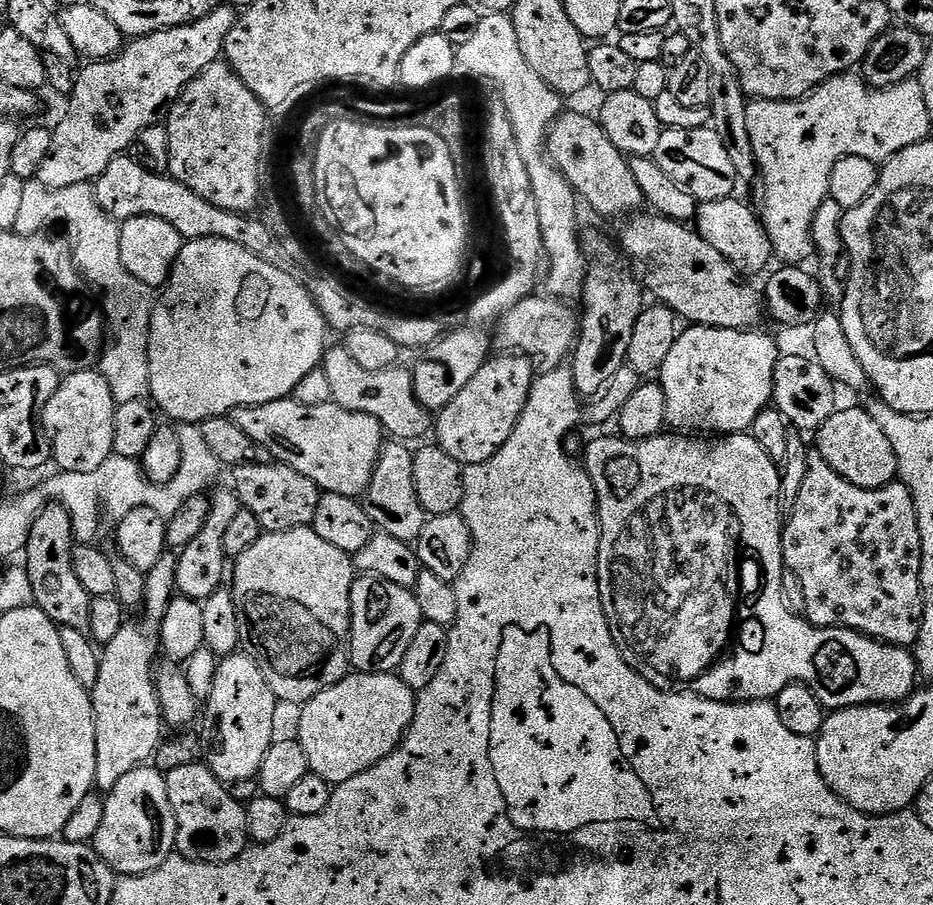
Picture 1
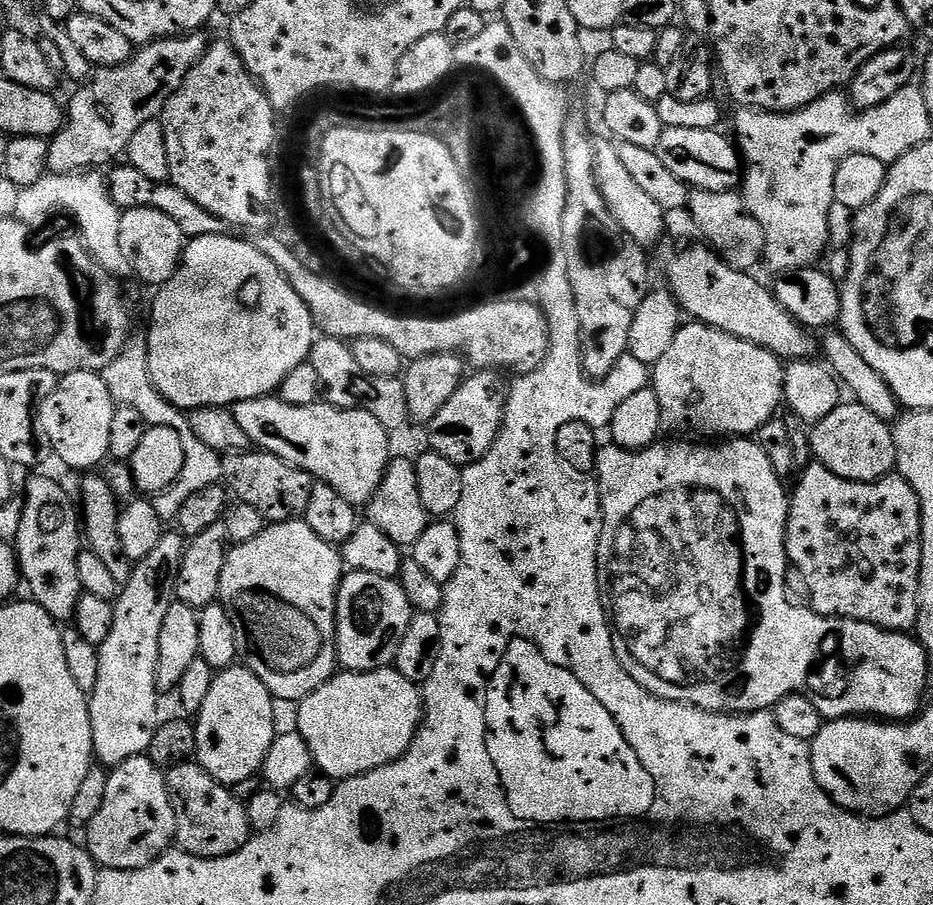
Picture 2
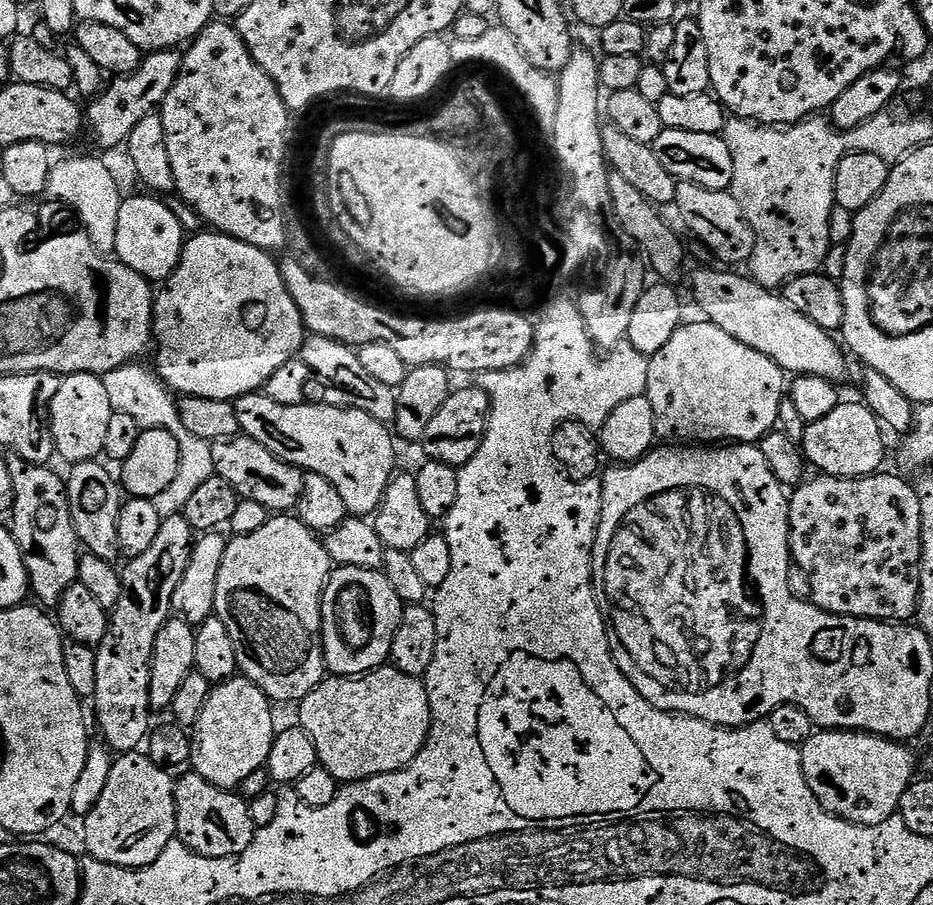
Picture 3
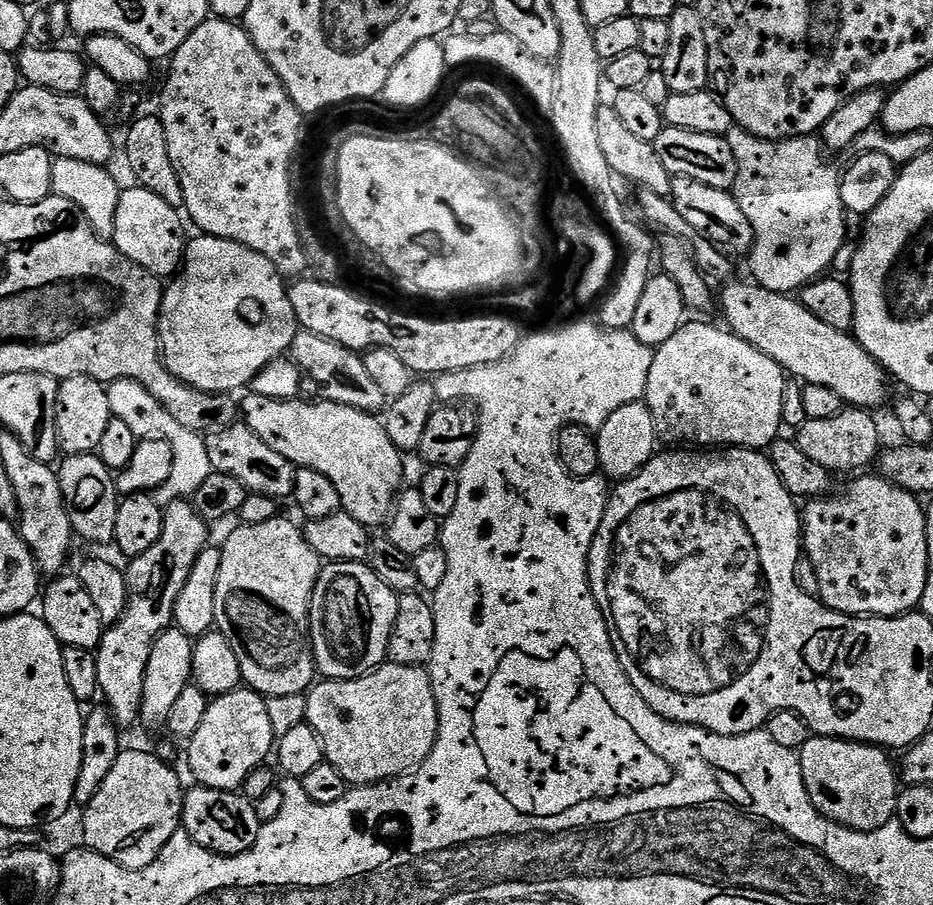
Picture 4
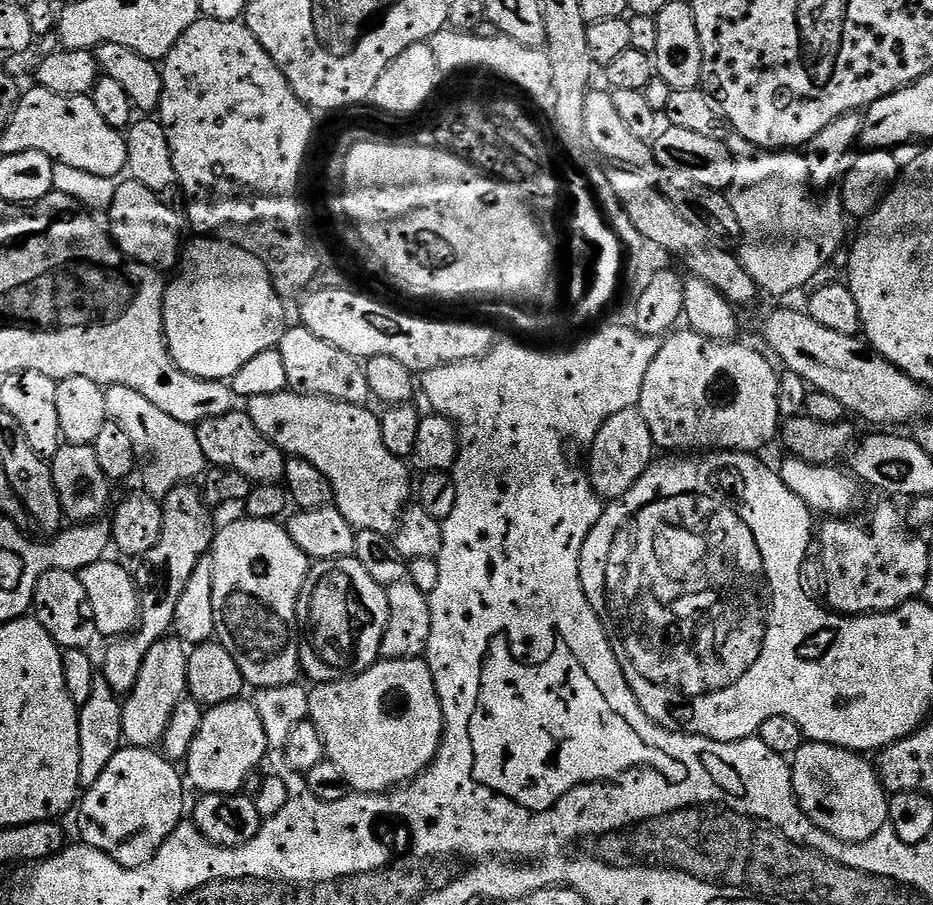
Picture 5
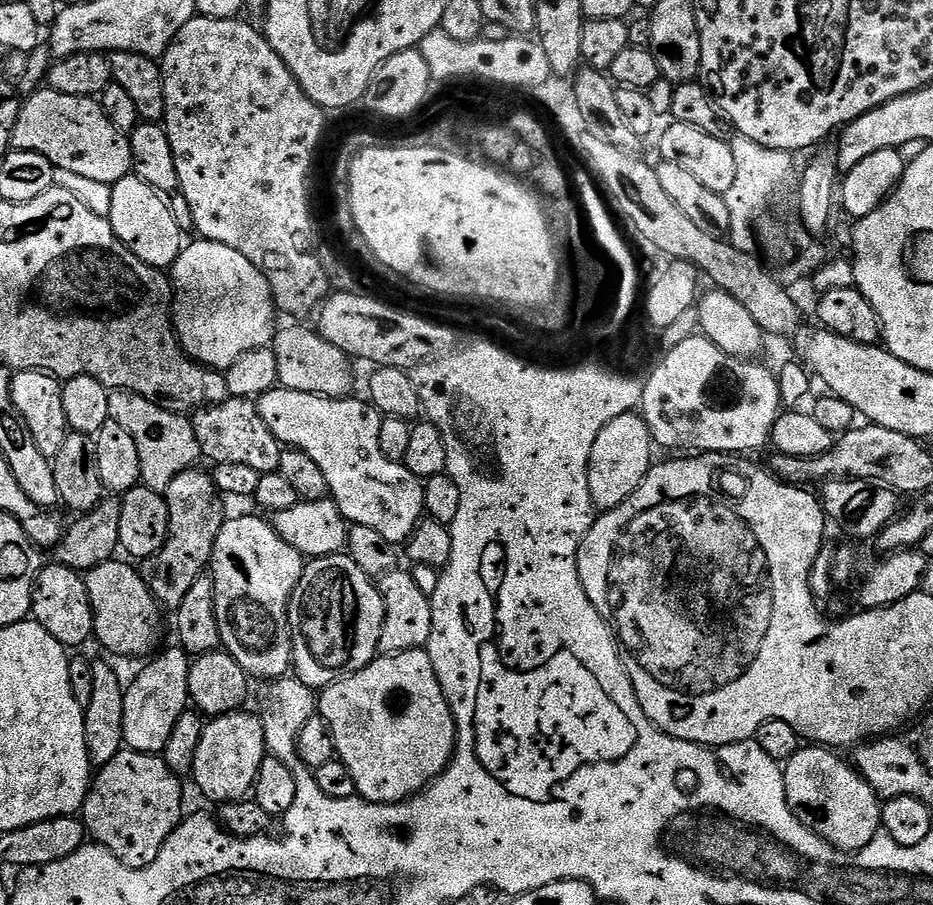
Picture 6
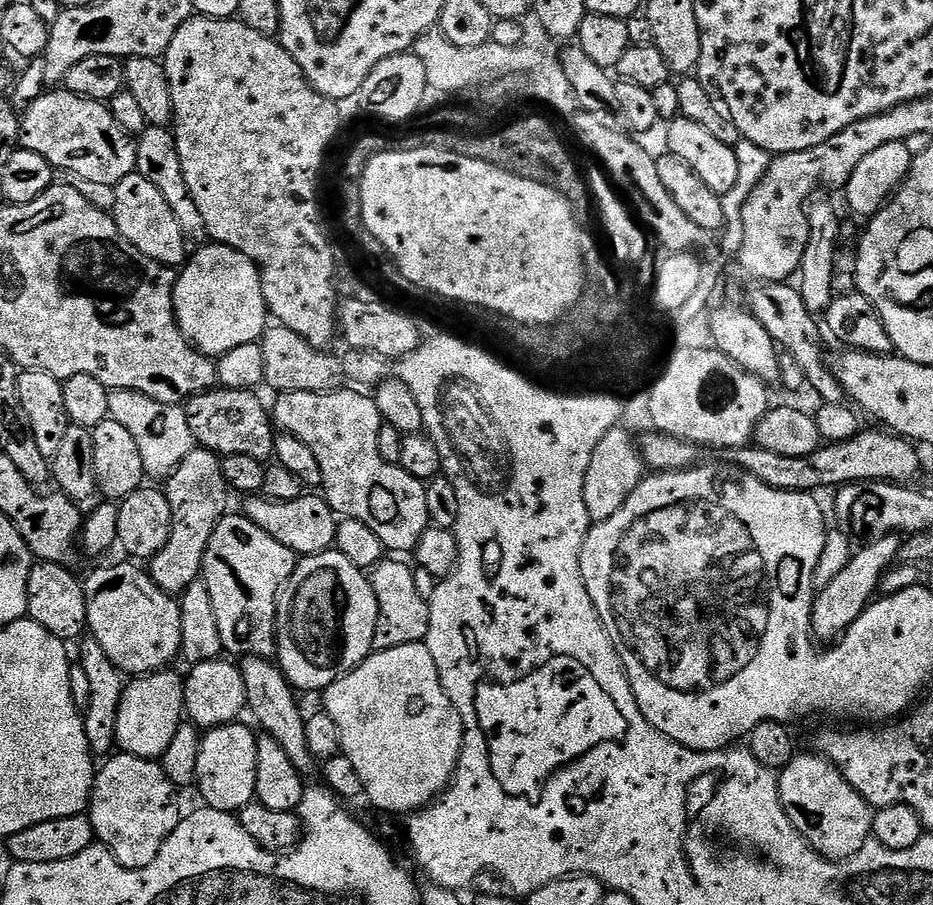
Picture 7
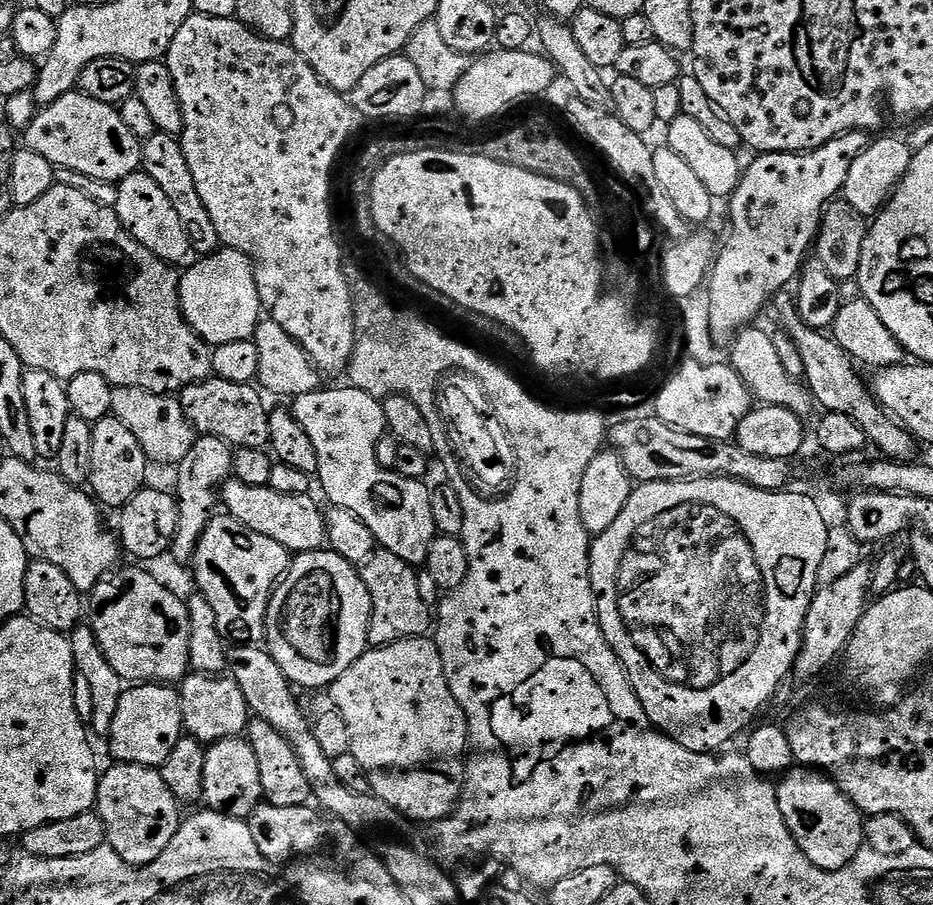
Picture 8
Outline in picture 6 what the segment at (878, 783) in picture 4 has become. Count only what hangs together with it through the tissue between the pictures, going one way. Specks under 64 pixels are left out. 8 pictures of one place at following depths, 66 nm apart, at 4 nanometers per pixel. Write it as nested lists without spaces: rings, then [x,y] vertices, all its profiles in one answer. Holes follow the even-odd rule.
[[[801,746],[783,765],[784,785],[788,805],[796,815],[796,823],[814,830],[814,834],[818,834],[827,844],[833,844],[841,853],[855,854],[881,835],[882,800],[855,767],[840,756],[843,755],[823,746]]]

